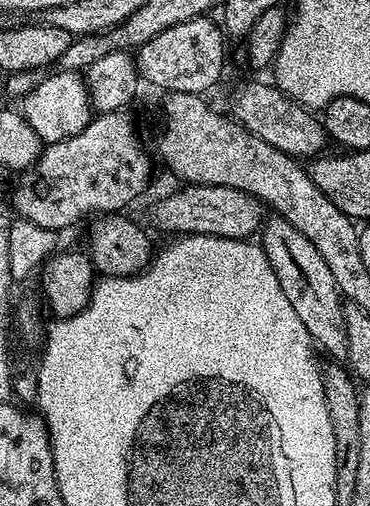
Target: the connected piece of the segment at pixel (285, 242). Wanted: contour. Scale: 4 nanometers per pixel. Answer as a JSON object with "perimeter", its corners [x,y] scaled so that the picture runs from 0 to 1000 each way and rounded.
{"perimeter":[[[732,427],[705,449],[705,484],[738,538],[749,538],[749,561],[759,577],[770,577],[814,640],[824,640],[824,656],[835,656],[843,678],[865,694],[878,692],[895,706],[886,709],[935,709],[938,642],[927,630],[932,591],[916,579],[911,553],[900,553],[900,538],[889,538],[889,522],[878,522],[868,498],[846,490],[846,474],[835,474],[835,466],[814,466],[814,458],[803,458],[781,435]]]}

